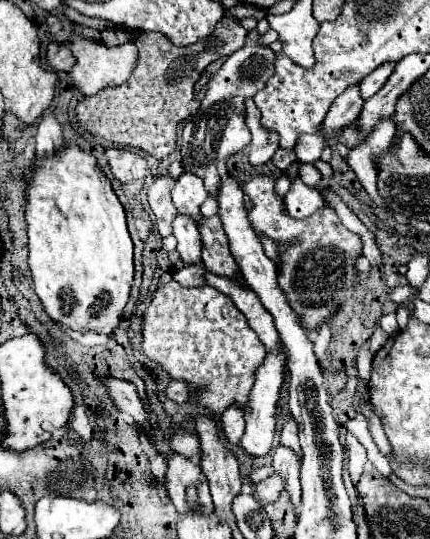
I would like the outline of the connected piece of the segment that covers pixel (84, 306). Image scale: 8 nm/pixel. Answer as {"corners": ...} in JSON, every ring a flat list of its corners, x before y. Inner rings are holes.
{"corners":[[66,144,60,152,56,152,54,156,48,156,44,158,44,166,40,170,34,170,32,172,32,180,30,180,30,186,26,190,26,222,28,222,28,248,30,248,30,254,28,254,28,266,30,266,30,272,32,272,32,280,34,280,34,290,38,294,38,298,42,300,42,306,46,310,46,314,62,324,64,328,70,328,74,332,96,332,96,334,102,334,102,336,110,336,114,332,114,328,120,324,120,316,122,316,122,310,128,302,128,296,130,296,130,286,132,286,132,276,134,276,134,260,132,260,132,240,130,240,130,234,128,234,128,228,126,228,126,212,120,204,120,200,116,198,116,194,112,192,112,186,110,186,110,180,104,176,104,172,100,168,96,168,96,158,88,152,82,152,76,144]]}

